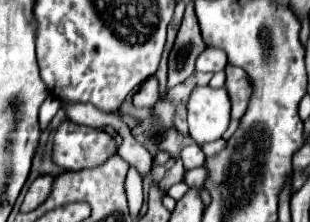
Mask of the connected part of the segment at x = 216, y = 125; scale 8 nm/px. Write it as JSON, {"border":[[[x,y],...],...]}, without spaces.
{"border":[[[196,87],[188,101],[190,137],[198,145],[220,139],[230,123],[230,97],[224,87]]]}

